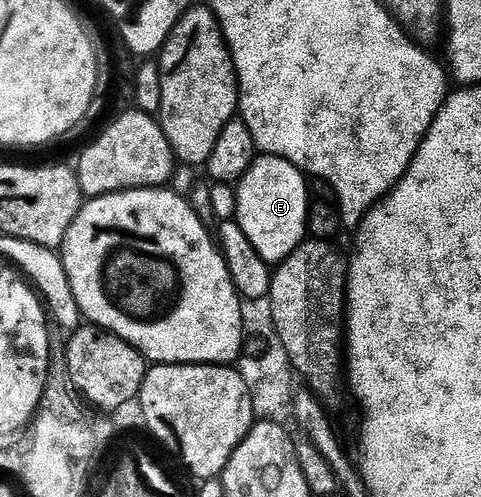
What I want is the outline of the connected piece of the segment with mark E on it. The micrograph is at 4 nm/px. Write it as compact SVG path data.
M266 154L256 155L249 170L237 182L235 220L245 230L249 242L268 266L278 266L308 235L307 209L309 199L308 177L285 158Z

